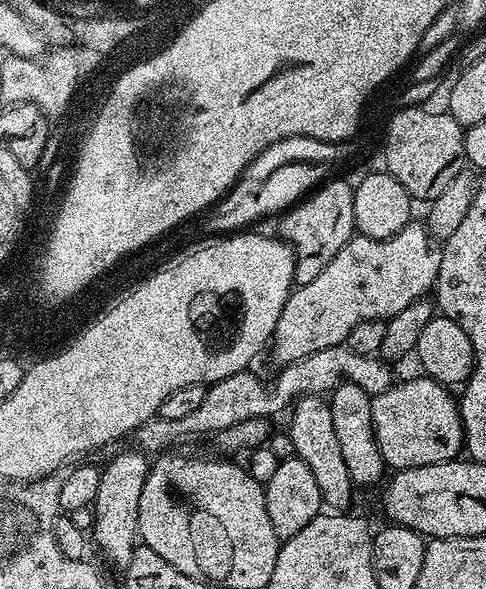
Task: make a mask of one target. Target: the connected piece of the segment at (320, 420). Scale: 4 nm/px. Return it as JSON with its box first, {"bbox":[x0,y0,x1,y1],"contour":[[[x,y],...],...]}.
{"bbox":[287,396,355,512],"contour":[[[306,396],[292,403],[293,415],[289,418],[287,433],[295,444],[296,457],[302,458],[315,475],[315,484],[319,484],[322,503],[334,511],[341,512],[353,498],[355,487],[351,480],[351,472],[343,460],[343,451],[339,449],[339,440],[335,436],[335,428],[331,424],[329,403],[321,396]]]}

